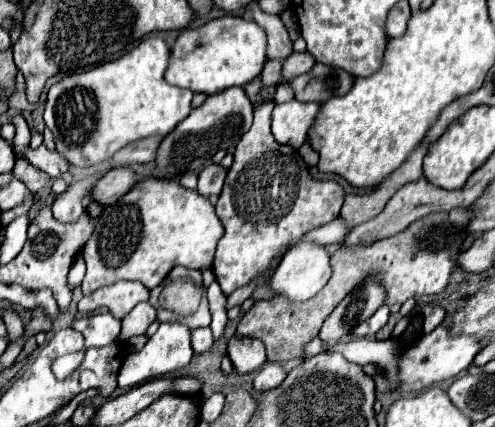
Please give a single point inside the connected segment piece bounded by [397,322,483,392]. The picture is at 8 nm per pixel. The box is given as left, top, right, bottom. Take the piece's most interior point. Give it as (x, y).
(438, 356)

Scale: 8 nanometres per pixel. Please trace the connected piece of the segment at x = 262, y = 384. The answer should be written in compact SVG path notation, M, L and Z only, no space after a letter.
M265 362L263 368L259 368L257 374L255 374L253 388L257 392L273 390L273 388L277 388L277 386L283 384L285 376L287 376L287 372L285 372L285 368L279 362Z

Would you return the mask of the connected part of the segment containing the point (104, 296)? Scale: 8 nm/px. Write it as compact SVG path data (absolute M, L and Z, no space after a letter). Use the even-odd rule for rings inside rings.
M115 282L103 286L89 296L83 296L77 304L77 312L95 312L107 308L115 318L125 318L139 302L149 300L149 290L141 282Z

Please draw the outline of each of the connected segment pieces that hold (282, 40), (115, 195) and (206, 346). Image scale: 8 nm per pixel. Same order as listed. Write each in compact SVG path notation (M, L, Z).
M255 2L251 6L247 6L247 8L253 10L255 22L267 32L267 58L285 62L293 52L293 42L291 42L291 38L289 38L289 34L285 30L281 18L261 12L261 8Z
M113 168L99 180L99 184L95 184L91 194L99 204L109 206L109 204L115 204L117 200L121 200L135 184L137 184L135 170Z
M195 328L191 330L191 344L193 344L193 352L195 354L203 354L207 350L211 350L213 346L213 336L211 336L211 328Z

